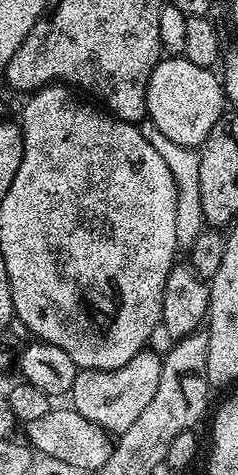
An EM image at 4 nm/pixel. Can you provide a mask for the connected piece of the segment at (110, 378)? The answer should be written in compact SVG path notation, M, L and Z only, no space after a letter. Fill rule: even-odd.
M152 348L140 350L122 368L113 370L77 369L74 384L70 391L70 406L77 410L86 420L96 424L112 436L122 435L134 420L138 419L149 406L154 392L158 391L159 377L162 374L163 357L155 354Z

